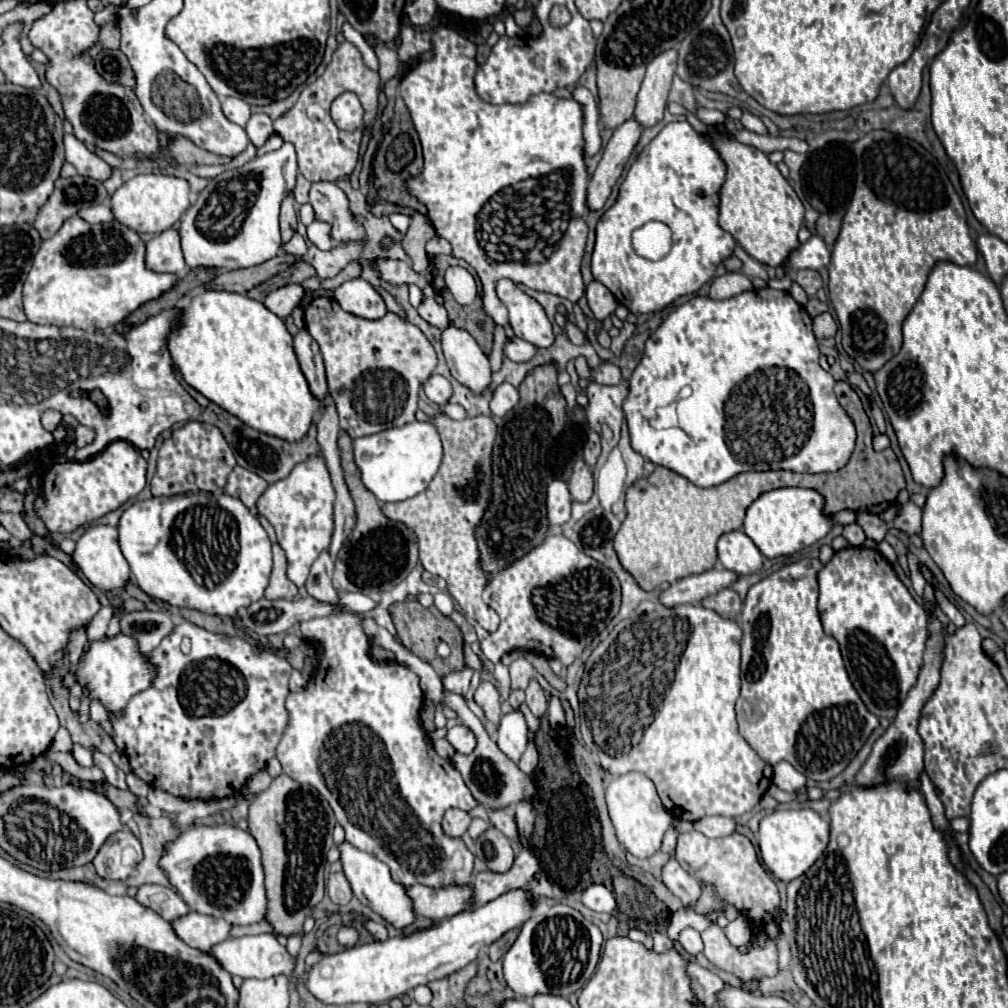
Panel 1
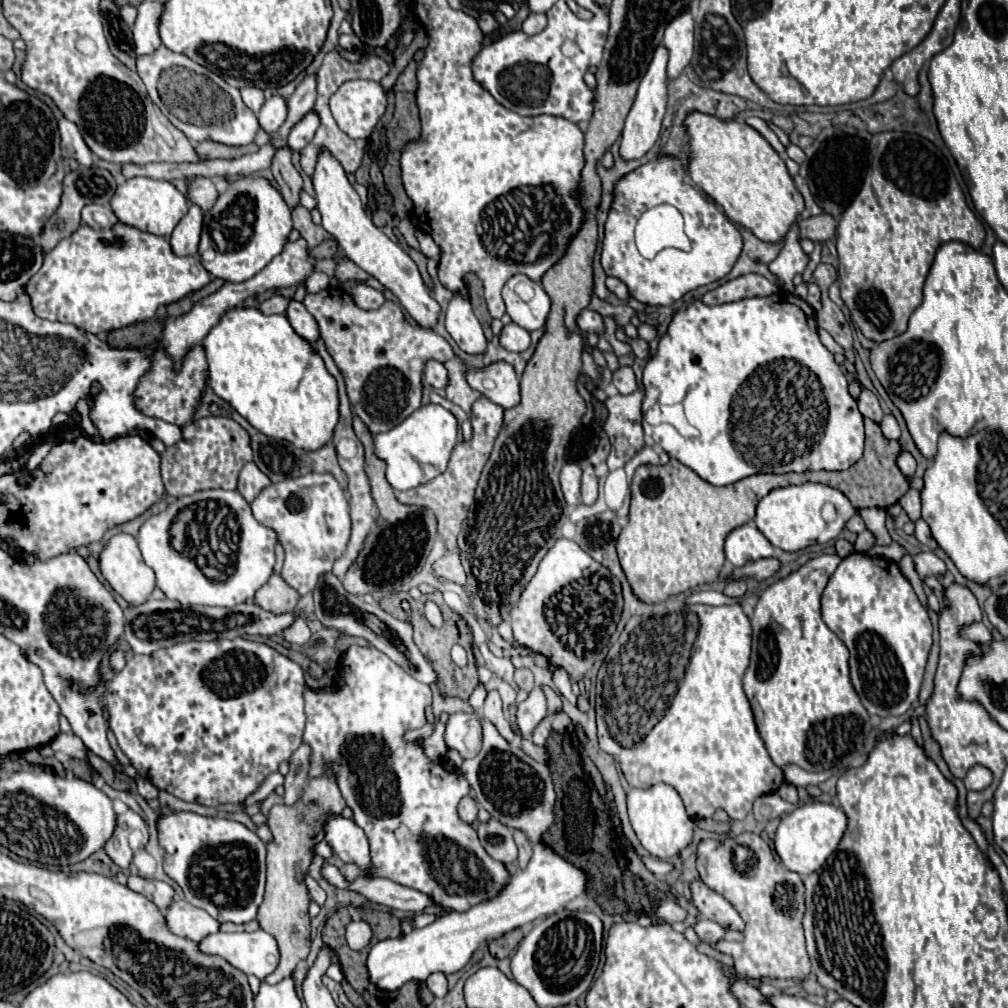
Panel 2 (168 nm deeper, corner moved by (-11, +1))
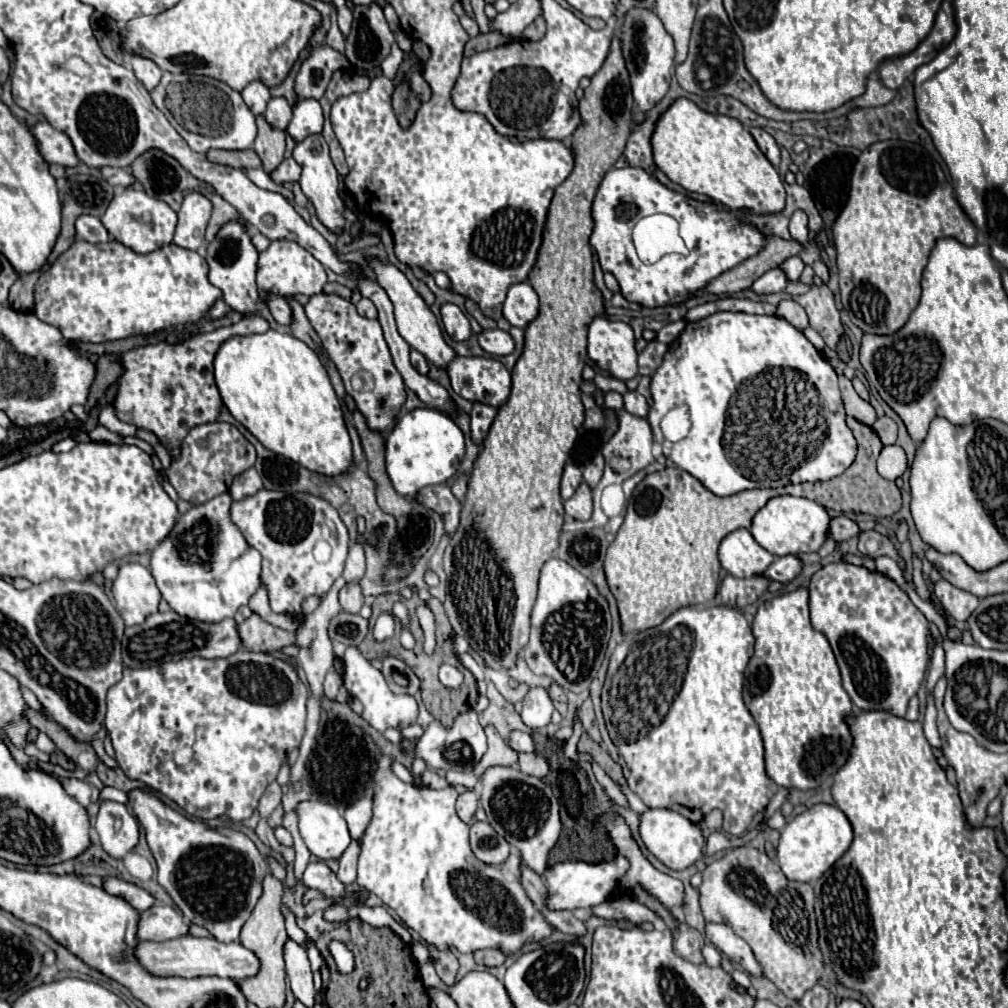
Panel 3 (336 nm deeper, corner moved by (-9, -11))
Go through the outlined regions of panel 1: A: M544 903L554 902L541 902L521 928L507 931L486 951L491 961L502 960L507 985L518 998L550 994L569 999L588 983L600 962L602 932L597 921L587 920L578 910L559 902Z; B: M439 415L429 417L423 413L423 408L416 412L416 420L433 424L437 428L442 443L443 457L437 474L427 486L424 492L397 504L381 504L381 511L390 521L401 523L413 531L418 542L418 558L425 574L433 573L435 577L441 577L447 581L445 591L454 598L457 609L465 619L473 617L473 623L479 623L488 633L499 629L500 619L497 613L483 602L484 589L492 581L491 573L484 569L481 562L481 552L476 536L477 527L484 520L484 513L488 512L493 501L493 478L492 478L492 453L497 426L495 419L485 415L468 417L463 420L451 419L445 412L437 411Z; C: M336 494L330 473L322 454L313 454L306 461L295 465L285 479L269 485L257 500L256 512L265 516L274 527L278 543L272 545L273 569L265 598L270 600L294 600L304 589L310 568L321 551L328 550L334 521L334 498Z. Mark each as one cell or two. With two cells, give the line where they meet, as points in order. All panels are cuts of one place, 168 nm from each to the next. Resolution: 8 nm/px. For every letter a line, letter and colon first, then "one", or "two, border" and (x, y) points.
A: two, border (520, 928), (511, 946), (501, 957), (502, 959)
B: one
C: two, border (278, 541), (286, 557), (286, 574), (301, 590)

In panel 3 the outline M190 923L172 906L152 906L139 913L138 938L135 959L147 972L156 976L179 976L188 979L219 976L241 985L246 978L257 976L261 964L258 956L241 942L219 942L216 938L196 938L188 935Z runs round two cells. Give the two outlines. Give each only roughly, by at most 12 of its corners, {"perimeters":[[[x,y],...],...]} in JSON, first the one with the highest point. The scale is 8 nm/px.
{"perimeters":[[[172,906],[139,913],[139,941],[189,936],[190,923]],[[183,936],[139,941],[156,976],[219,976],[241,985],[258,956],[241,942]]]}

